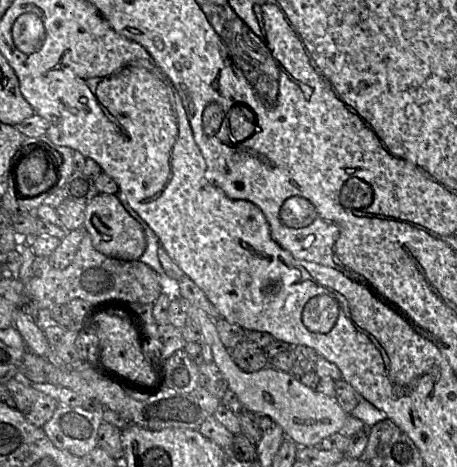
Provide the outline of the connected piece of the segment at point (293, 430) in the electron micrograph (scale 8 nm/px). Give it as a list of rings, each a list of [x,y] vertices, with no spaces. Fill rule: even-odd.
[[[180,298],[180,305],[188,319],[199,326],[202,339],[211,348],[212,362],[218,367],[228,389],[236,395],[243,410],[270,417],[281,426],[286,439],[290,439],[299,447],[318,447],[324,438],[341,431],[347,414],[335,397],[317,392],[301,383],[291,372],[283,372],[270,365],[255,372],[243,371],[231,357],[231,350],[222,344],[215,321],[184,298]]]

